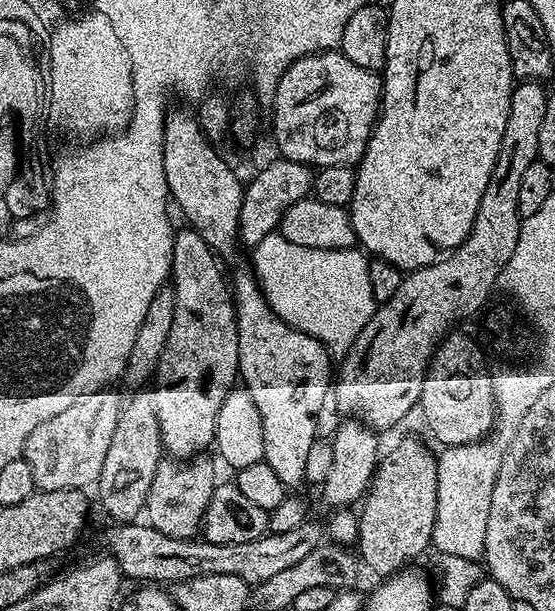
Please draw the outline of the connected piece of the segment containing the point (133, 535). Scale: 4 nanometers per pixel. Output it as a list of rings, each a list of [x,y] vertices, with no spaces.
[[[314,520],[302,522],[290,532],[262,534],[257,540],[249,540],[245,544],[213,544],[198,537],[177,539],[176,536],[167,536],[146,524],[117,524],[113,528],[111,535],[107,538],[106,553],[119,565],[119,573],[124,579],[136,578],[136,583],[139,584],[167,584],[163,582],[174,584],[193,580],[193,576],[238,576],[239,579],[245,580],[248,586],[254,588],[260,586],[265,580],[271,579],[284,568],[290,568],[292,564],[305,560],[305,556],[309,556],[309,552],[316,550],[325,538],[324,527],[320,523],[318,526]]]

